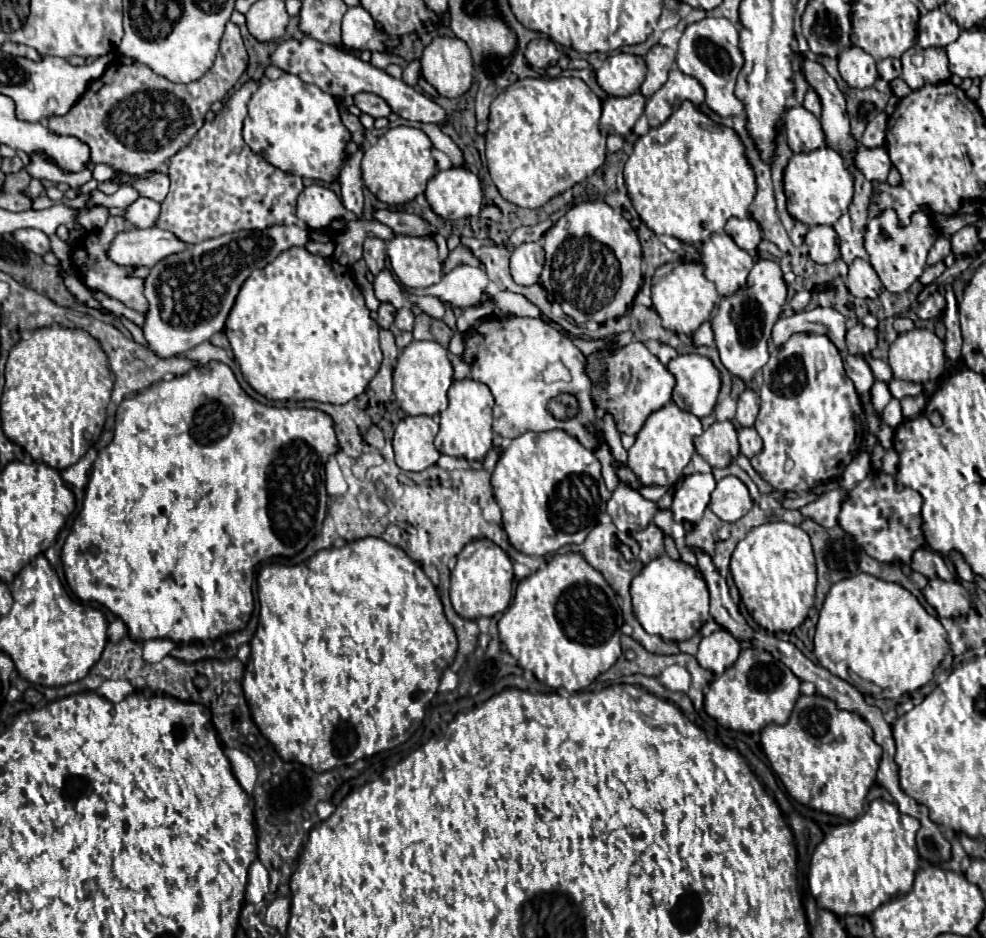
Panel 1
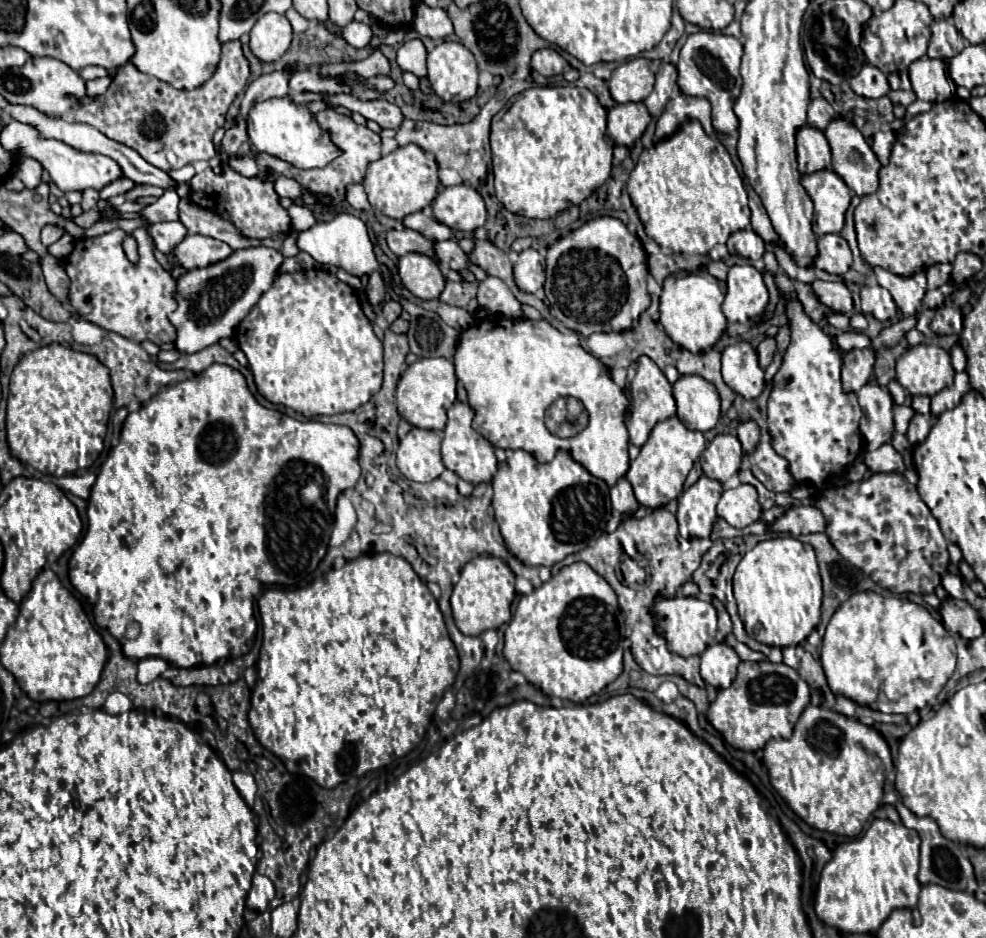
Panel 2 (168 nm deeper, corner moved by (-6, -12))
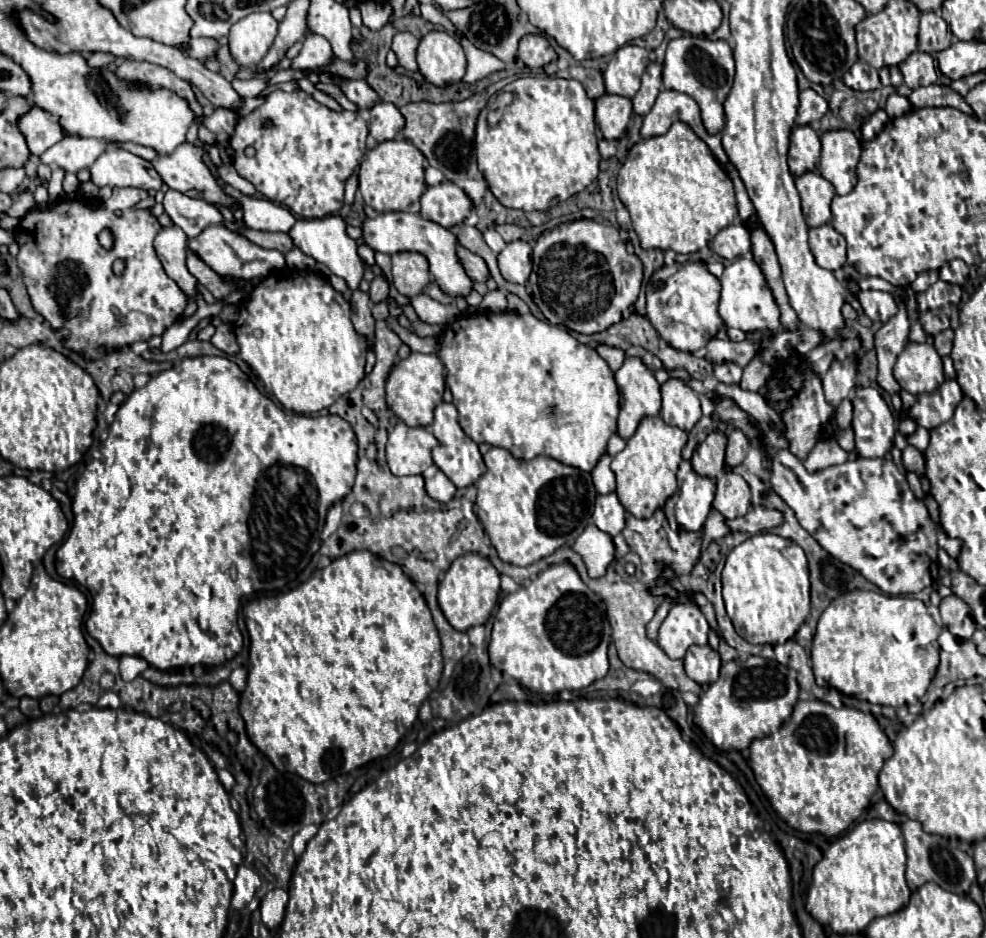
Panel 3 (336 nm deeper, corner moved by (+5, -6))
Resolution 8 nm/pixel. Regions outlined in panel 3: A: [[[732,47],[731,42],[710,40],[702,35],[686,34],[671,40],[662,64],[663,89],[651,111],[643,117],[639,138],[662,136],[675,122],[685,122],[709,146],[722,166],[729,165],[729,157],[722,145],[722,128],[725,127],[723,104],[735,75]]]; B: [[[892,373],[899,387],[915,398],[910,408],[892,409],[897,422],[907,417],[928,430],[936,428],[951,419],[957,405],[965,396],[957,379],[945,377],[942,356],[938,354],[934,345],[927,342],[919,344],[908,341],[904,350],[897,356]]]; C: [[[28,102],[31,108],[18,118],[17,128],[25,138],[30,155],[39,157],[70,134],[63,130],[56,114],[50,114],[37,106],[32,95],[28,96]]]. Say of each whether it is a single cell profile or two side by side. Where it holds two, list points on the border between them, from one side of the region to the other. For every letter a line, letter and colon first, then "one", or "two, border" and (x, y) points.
A: two, border (663, 88), (674, 89), (689, 95), (698, 105), (704, 127), (711, 134), (721, 133)
B: two, border (946, 378), (933, 391), (914, 395)
C: one

